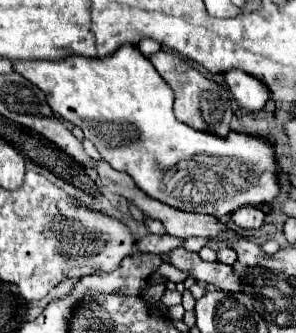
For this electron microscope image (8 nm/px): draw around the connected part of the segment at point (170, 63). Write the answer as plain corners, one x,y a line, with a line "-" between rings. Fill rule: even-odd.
159,50
159,54
149,56
149,60
155,66
155,70
163,76
163,80
175,92
173,110
175,110
177,120
185,122
187,126
191,126
195,130
201,130
201,132
207,132
207,134
215,134
215,136
227,138
227,134
231,132
229,122
231,122
231,116
233,116
233,98
231,98
231,92
225,90
223,86
219,86
217,82
205,78
199,70
191,68
185,60
181,60
173,52

